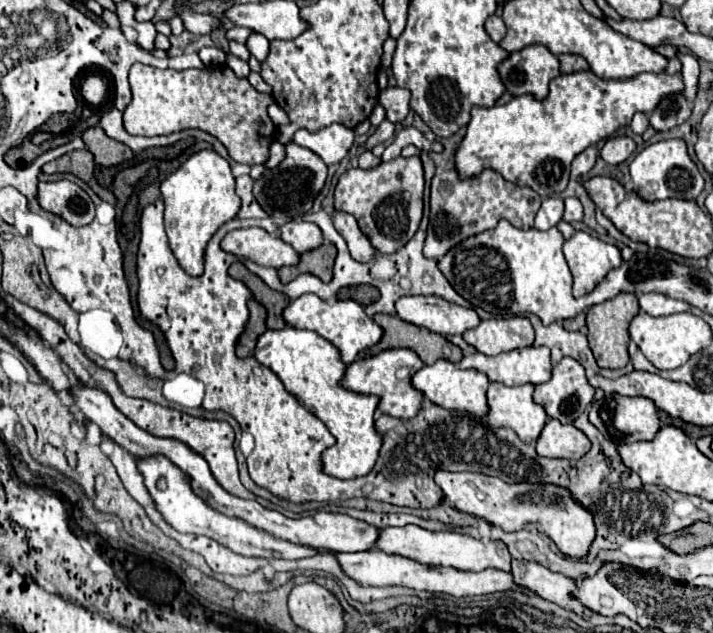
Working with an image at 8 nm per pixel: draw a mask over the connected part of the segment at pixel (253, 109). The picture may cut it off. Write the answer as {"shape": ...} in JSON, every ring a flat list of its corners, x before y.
{"shape":[[133,64,129,70,129,84,133,92,131,104,123,112,123,126,133,136,161,136,173,134,187,128,199,128,215,136,229,152,235,162,241,164,263,164,267,160,267,148,273,142,275,126,267,116,267,106,273,102,269,94,259,94,247,78,237,78,227,64,199,70,159,70,145,64]]}

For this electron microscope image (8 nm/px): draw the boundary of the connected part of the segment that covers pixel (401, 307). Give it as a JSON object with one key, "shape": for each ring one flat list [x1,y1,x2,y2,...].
{"shape":[[403,296,395,302,395,310,405,322,425,326,441,336,463,334,481,322,473,308,463,308,439,296]]}

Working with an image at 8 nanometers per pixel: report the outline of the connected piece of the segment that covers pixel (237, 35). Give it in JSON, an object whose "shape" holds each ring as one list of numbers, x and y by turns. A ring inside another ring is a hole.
{"shape":[[231,26,231,28,227,28,225,30,225,36,227,36,227,40,237,40,237,42,245,42,247,40,247,36,251,34,251,30,247,30,247,28,241,28,241,26]]}

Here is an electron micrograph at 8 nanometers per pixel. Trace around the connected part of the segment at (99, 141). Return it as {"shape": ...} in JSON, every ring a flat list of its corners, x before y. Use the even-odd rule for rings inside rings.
{"shape":[[101,126,87,128,83,132,83,142,99,166,115,166,133,158,133,152,125,144,109,138]]}

